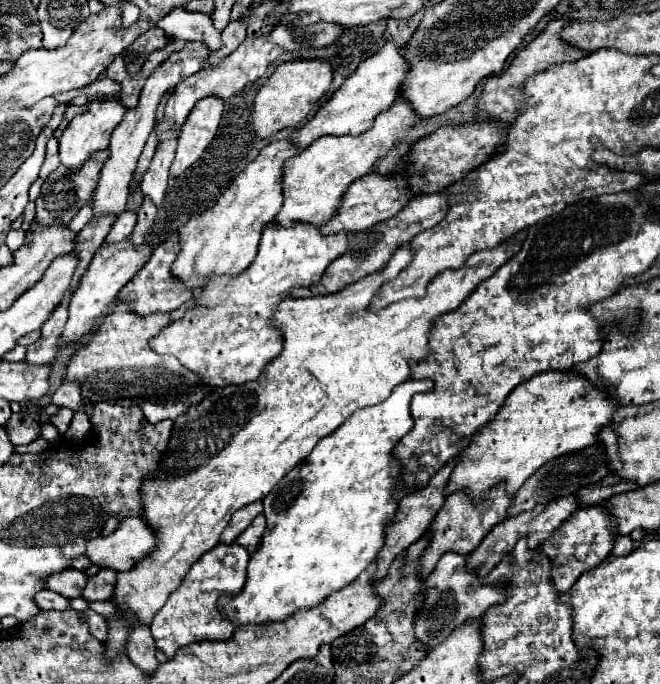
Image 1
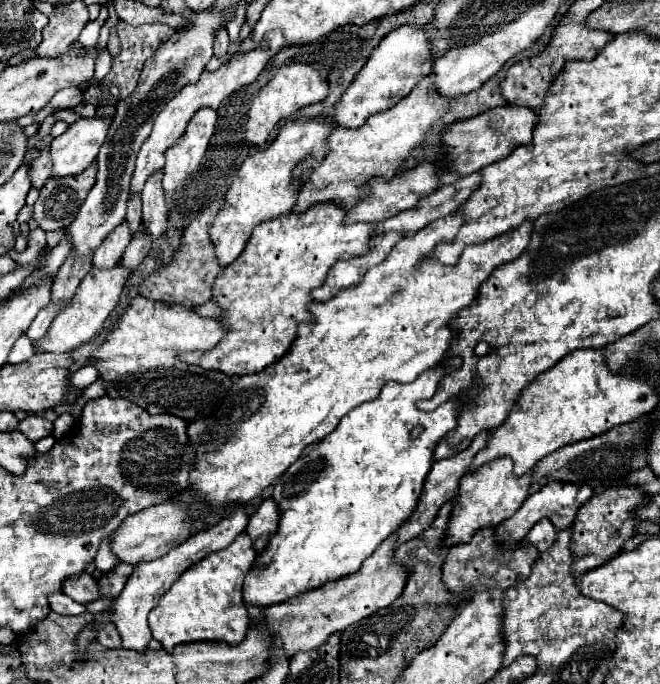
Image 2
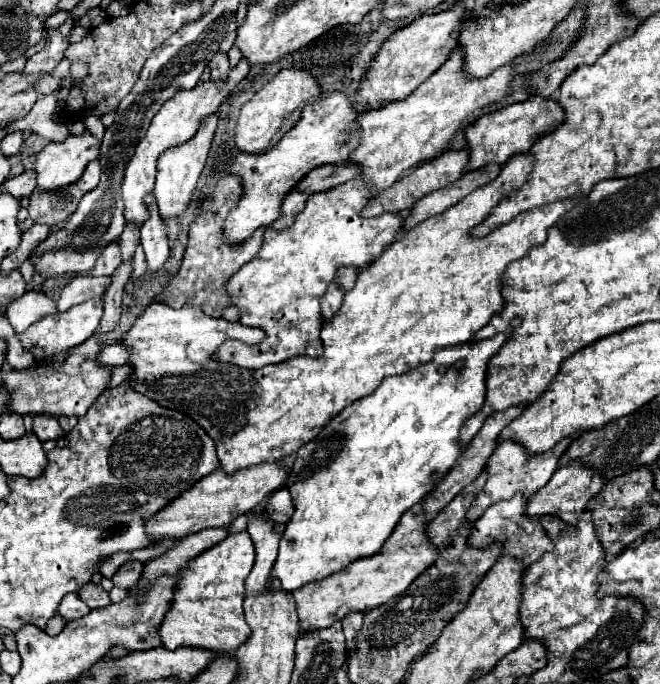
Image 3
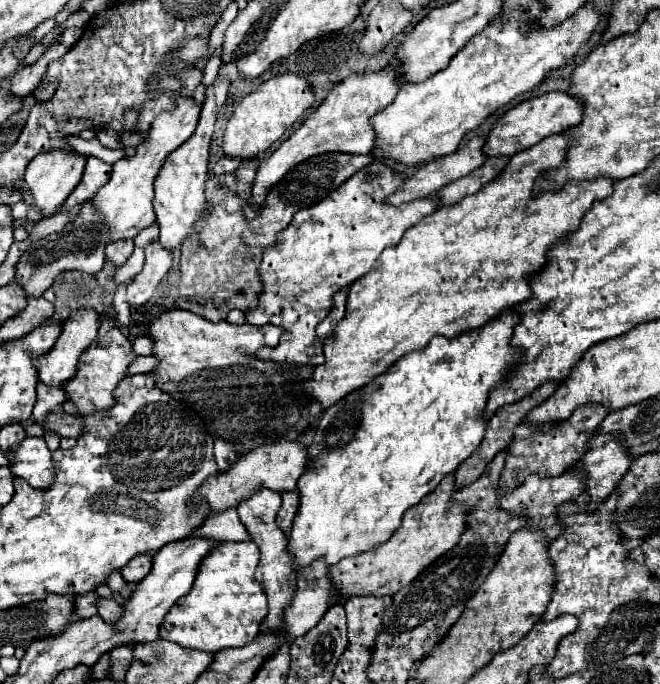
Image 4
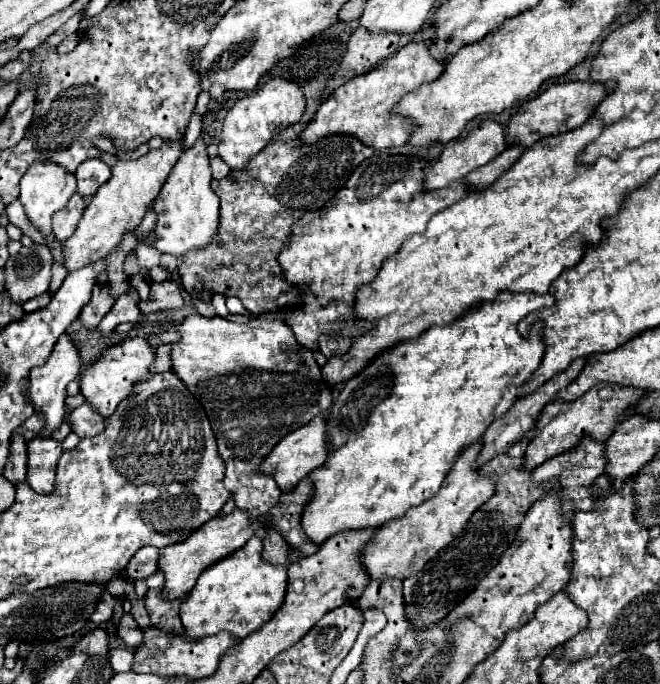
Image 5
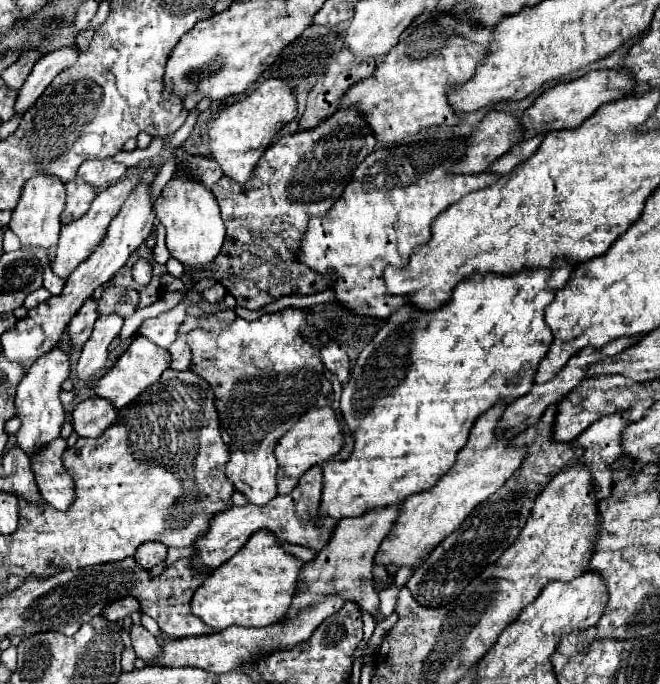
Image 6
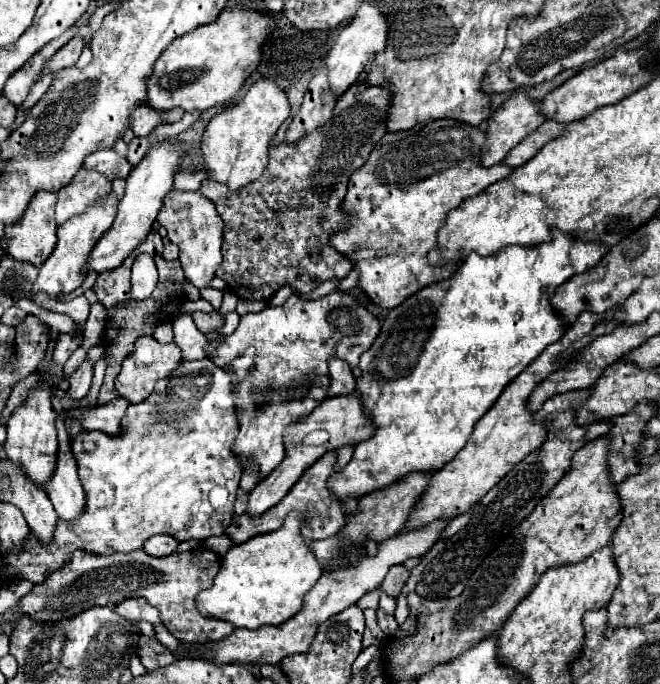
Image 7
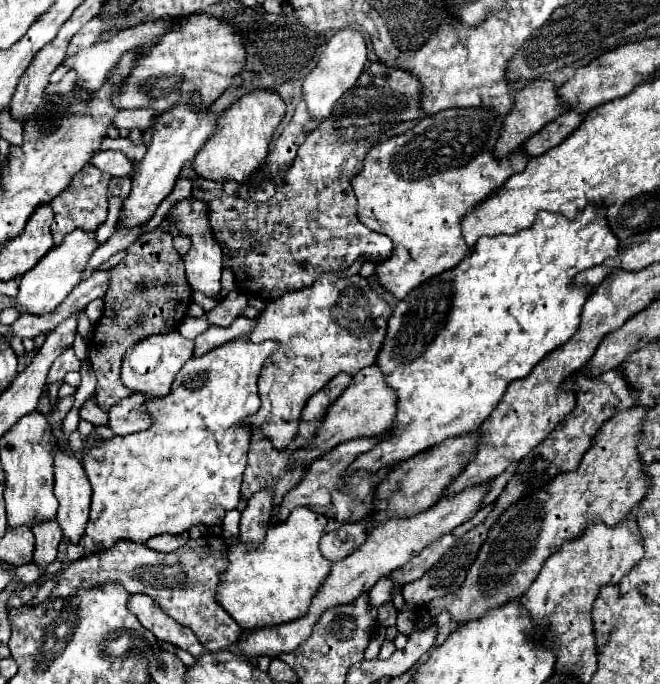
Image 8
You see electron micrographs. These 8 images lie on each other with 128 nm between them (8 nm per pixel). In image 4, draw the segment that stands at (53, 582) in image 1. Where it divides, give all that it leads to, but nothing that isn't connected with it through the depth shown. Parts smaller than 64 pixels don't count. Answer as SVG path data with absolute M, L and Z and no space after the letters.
M100 598L100 600L98 600L98 614L102 616L104 622L116 624L116 622L122 618L124 608L122 608L116 600L104 600L104 598Z

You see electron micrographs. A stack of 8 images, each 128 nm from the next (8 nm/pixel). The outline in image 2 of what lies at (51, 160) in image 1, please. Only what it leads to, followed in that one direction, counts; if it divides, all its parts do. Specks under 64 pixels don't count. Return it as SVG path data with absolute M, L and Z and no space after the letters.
M42 150L40 156L36 156L30 164L30 182L32 182L32 188L42 188L42 184L50 178L50 156L46 150Z

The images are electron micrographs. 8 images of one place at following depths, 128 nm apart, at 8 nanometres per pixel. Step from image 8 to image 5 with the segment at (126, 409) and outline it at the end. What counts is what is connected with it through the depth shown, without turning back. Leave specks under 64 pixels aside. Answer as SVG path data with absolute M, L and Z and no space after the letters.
M84 402L82 406L74 408L68 416L68 424L72 428L72 432L76 432L80 438L86 436L98 436L106 424L104 424L104 416L88 402Z

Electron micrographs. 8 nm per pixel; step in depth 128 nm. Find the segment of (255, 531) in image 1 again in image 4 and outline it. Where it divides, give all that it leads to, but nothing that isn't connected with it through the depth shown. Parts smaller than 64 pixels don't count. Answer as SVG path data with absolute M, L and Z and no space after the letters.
M292 490L292 492L284 492L282 494L282 508L278 512L278 522L280 522L280 528L286 532L286 536L290 534L290 524L292 524L292 518L296 516L298 512L298 502L300 502L300 494L298 490Z

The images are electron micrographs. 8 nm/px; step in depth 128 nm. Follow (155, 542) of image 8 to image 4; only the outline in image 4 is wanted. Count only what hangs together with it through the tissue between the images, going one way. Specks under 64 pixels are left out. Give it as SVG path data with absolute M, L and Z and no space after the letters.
M142 554L142 556L134 556L134 560L130 560L126 568L122 568L122 576L126 582L140 582L148 576L150 570L152 570L152 556Z

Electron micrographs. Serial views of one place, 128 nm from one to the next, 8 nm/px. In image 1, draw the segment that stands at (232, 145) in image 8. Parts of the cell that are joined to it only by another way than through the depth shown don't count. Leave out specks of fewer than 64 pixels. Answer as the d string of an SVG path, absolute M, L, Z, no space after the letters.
M294 60L280 64L254 100L254 132L258 138L270 138L282 128L300 124L314 104L328 92L332 84L332 68L322 60Z

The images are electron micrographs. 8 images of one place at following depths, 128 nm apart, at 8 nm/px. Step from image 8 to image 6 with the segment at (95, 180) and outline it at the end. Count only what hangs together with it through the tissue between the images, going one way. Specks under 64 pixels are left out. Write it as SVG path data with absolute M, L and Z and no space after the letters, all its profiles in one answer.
M74 178L74 180L66 182L66 206L64 206L60 220L66 224L66 222L82 216L90 208L96 194L98 194L96 188L88 182L84 182L82 178Z

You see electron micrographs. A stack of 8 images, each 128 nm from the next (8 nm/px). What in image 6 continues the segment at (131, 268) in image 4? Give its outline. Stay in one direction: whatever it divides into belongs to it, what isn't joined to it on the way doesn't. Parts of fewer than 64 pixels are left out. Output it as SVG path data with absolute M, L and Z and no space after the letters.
M160 234L158 240L156 240L156 246L154 246L154 260L156 260L158 264L166 264L168 258L170 258L170 252L168 252L168 248L166 248L166 244L164 244L164 236Z

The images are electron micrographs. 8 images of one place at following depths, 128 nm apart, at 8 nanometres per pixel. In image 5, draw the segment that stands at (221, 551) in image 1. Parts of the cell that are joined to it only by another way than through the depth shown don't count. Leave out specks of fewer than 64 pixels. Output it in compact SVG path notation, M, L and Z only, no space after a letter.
M252 536L240 550L232 552L200 574L196 586L186 598L186 604L182 604L180 620L186 628L184 636L190 636L192 640L228 630L238 638L246 638L250 632L262 628L284 602L288 586L286 572L288 568L270 564L262 558L262 540Z

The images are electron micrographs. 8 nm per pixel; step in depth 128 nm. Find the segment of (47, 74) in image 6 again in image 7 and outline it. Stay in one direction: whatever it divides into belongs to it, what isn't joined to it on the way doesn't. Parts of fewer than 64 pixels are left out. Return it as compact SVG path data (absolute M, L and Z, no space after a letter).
M74 36L68 44L64 44L64 46L62 46L54 56L52 56L52 62L50 62L50 64L46 64L46 72L44 72L44 74L74 66L74 64L76 64L76 60L78 60L78 56L80 56L80 52L84 50L84 46L86 46L84 38Z

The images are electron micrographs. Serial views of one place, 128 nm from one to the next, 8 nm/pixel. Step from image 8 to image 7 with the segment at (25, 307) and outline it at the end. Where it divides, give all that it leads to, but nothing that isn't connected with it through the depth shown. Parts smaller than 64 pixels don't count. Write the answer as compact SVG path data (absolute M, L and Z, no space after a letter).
M110 194L106 198L104 206L90 206L82 216L74 216L74 218L66 220L66 224L62 224L58 228L58 244L56 244L54 252L38 270L38 278L32 284L28 300L34 300L34 296L40 290L44 290L48 294L48 298L58 300L58 296L66 296L66 294L74 292L76 288L80 288L86 278L86 274L84 274L86 260L88 260L92 248L96 246L96 242L100 240L100 236L112 226L114 218L116 218L116 198Z

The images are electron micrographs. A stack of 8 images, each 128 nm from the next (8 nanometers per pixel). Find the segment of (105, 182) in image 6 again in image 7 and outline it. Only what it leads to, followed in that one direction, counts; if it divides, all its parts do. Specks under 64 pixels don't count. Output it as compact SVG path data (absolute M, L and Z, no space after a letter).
M108 148L108 150L98 150L98 152L92 152L90 156L86 156L84 168L102 172L108 180L128 178L128 174L130 174L130 170L132 170L132 166L128 164L128 160L122 158L122 156L118 156L112 148Z

